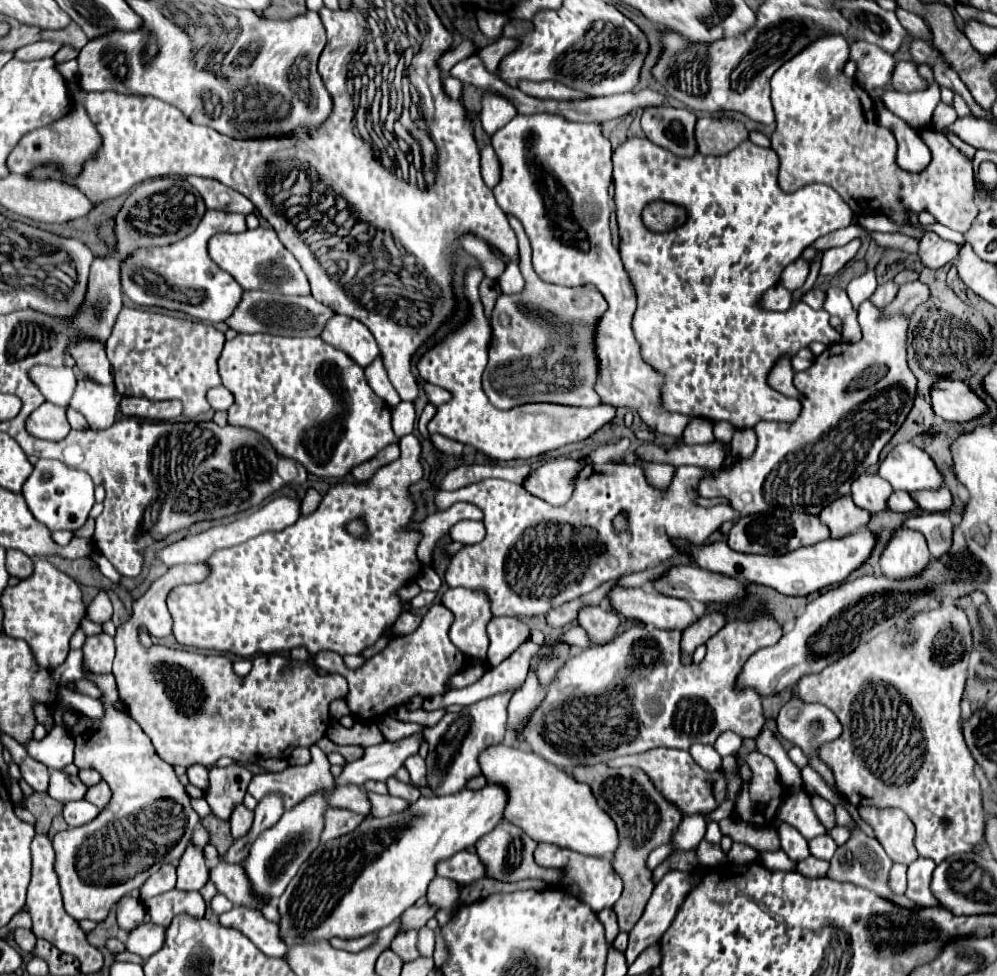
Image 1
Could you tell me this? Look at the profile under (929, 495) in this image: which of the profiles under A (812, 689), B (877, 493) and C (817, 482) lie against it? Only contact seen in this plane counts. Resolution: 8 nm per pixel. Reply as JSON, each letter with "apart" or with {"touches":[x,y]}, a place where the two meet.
{"A":"apart","B":"apart","C":"apart"}

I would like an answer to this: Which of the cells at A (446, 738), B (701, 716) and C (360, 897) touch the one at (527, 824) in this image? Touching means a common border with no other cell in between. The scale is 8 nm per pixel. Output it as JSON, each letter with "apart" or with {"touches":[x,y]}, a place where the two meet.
{"A":{"touches":[482,751]},"B":{"touches":[545,759]},"C":{"touches":[506,796]}}

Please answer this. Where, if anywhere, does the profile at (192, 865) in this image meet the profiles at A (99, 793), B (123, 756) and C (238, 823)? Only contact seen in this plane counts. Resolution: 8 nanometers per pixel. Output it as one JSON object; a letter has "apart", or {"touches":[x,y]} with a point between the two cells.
{"A":"apart","B":{"touches":[182,854]},"C":"apart"}

